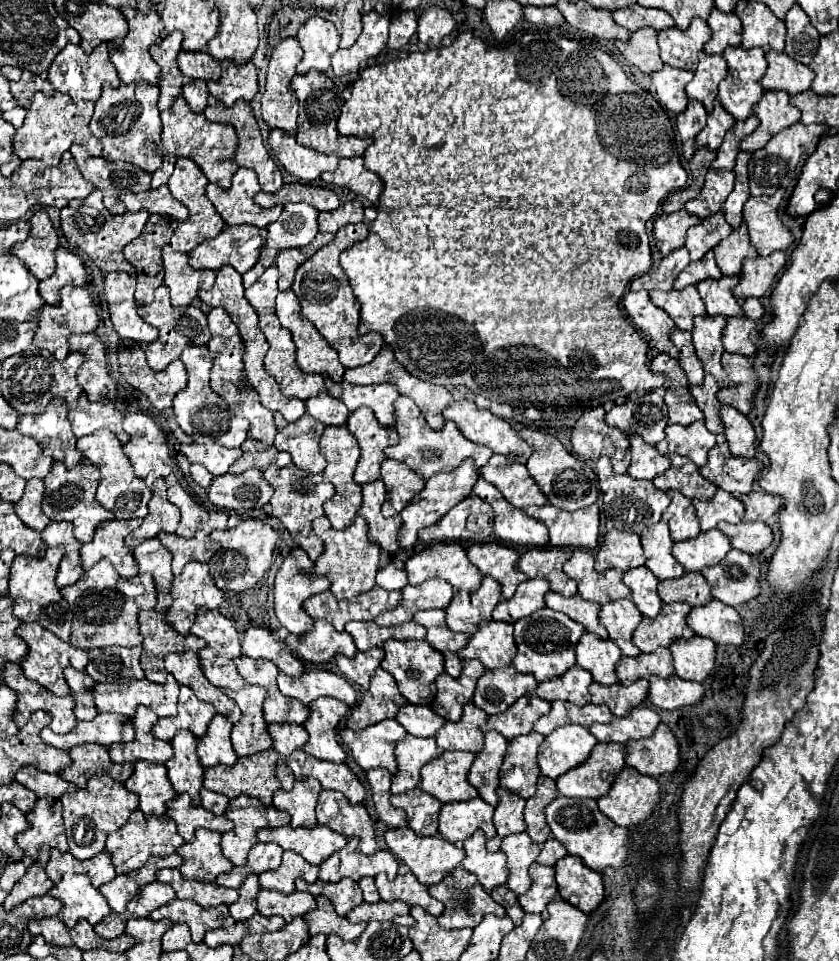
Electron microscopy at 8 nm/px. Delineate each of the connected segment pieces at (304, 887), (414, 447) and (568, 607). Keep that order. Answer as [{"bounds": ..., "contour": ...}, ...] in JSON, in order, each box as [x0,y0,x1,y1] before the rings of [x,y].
[{"bounds":[295,879,363,915],"contour":[[[297,879],[295,887],[299,891],[309,891],[313,895],[325,895],[339,915],[345,915],[349,909],[363,903],[363,893],[353,879],[341,879],[337,883],[323,883],[321,879],[317,879],[313,885],[309,885],[303,879]]]},{"bounds":[385,395,493,479],"contour":[[[401,395],[393,403],[393,407],[395,407],[395,431],[399,433],[399,443],[393,447],[387,447],[385,455],[391,459],[397,459],[397,461],[403,461],[413,471],[421,473],[425,479],[429,479],[437,471],[455,469],[467,457],[473,457],[475,465],[481,467],[493,455],[485,445],[477,445],[477,443],[469,441],[467,437],[463,437],[463,433],[457,429],[457,425],[453,421],[445,421],[445,427],[441,431],[433,431],[427,425],[427,421],[423,419],[423,415],[419,413],[419,407],[415,405],[415,401],[411,401],[411,397]]]},{"bounds":[545,591,607,637],"contour":[[[547,591],[545,605],[551,607],[551,609],[555,609],[555,611],[561,611],[561,613],[569,615],[573,621],[585,625],[585,629],[589,633],[595,633],[599,637],[607,637],[607,629],[597,619],[597,613],[599,613],[601,605],[597,605],[593,601],[587,601],[581,595],[563,597],[563,595],[555,593],[555,591]]]}]

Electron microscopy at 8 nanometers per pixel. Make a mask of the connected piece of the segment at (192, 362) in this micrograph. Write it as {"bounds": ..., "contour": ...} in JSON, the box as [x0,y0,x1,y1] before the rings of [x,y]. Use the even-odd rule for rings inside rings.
{"bounds":[173,345,249,447],"contour":[[[205,345],[201,347],[189,347],[181,353],[181,363],[185,365],[189,373],[187,387],[175,395],[173,399],[173,411],[177,417],[177,423],[185,433],[193,437],[193,441],[215,441],[223,447],[241,447],[243,441],[249,435],[249,421],[235,415],[225,401],[211,389],[209,385],[209,369],[211,369],[211,355]],[[223,403],[223,405],[221,405]]]}

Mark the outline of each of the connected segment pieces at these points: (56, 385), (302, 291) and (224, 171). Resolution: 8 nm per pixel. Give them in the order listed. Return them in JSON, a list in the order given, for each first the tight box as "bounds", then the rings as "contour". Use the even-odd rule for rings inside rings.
[{"bounds":[1,345,81,413],"contour":[[[31,345],[25,353],[17,357],[9,357],[3,361],[3,377],[1,377],[1,395],[5,401],[19,413],[41,413],[53,399],[65,399],[69,409],[77,407],[77,399],[81,395],[81,387],[77,383],[77,369],[81,365],[81,353],[71,351],[65,361],[57,361],[49,351]]]},{"bounds":[293,223,383,367],"contour":[[[355,223],[355,225],[345,225],[335,233],[335,239],[321,247],[311,259],[307,259],[295,273],[293,279],[293,291],[301,303],[301,313],[317,327],[317,331],[329,341],[329,345],[339,353],[339,361],[345,367],[359,367],[365,363],[371,363],[375,355],[383,347],[383,337],[377,333],[369,335],[359,335],[357,325],[359,325],[359,301],[349,289],[349,281],[345,277],[345,271],[339,265],[339,255],[345,251],[349,245],[355,245],[357,241],[367,237],[367,225],[365,223]]]},{"bounds":[157,95,237,187],"contour":[[[179,95],[173,105],[169,105],[167,111],[161,113],[163,121],[163,133],[161,133],[161,145],[157,147],[159,155],[185,155],[197,163],[197,167],[203,171],[203,175],[219,185],[219,187],[229,187],[233,173],[237,171],[237,165],[233,163],[233,153],[237,149],[237,135],[231,125],[223,123],[211,123],[205,119],[201,113],[193,113],[187,105],[187,101]]]}]

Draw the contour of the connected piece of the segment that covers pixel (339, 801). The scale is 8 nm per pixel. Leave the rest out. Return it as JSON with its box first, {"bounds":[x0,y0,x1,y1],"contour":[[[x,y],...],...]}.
{"bounds":[317,791,375,853],"contour":[[[323,791],[319,795],[317,803],[317,821],[323,825],[329,825],[333,831],[345,835],[345,837],[359,837],[361,839],[361,851],[375,853],[375,831],[369,819],[367,809],[357,803],[351,805],[345,801],[345,797],[337,791]]]}

